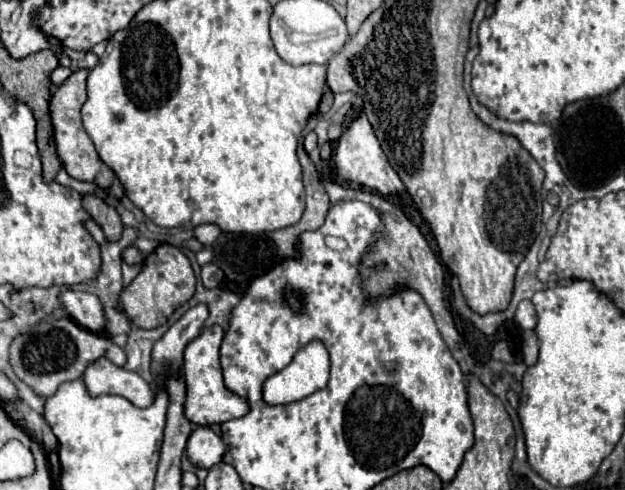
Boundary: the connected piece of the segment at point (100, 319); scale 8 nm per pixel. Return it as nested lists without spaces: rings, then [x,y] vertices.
[[[66,289],[60,293],[60,301],[80,327],[92,333],[102,333],[106,329],[104,305],[96,295],[86,293],[86,291]]]

